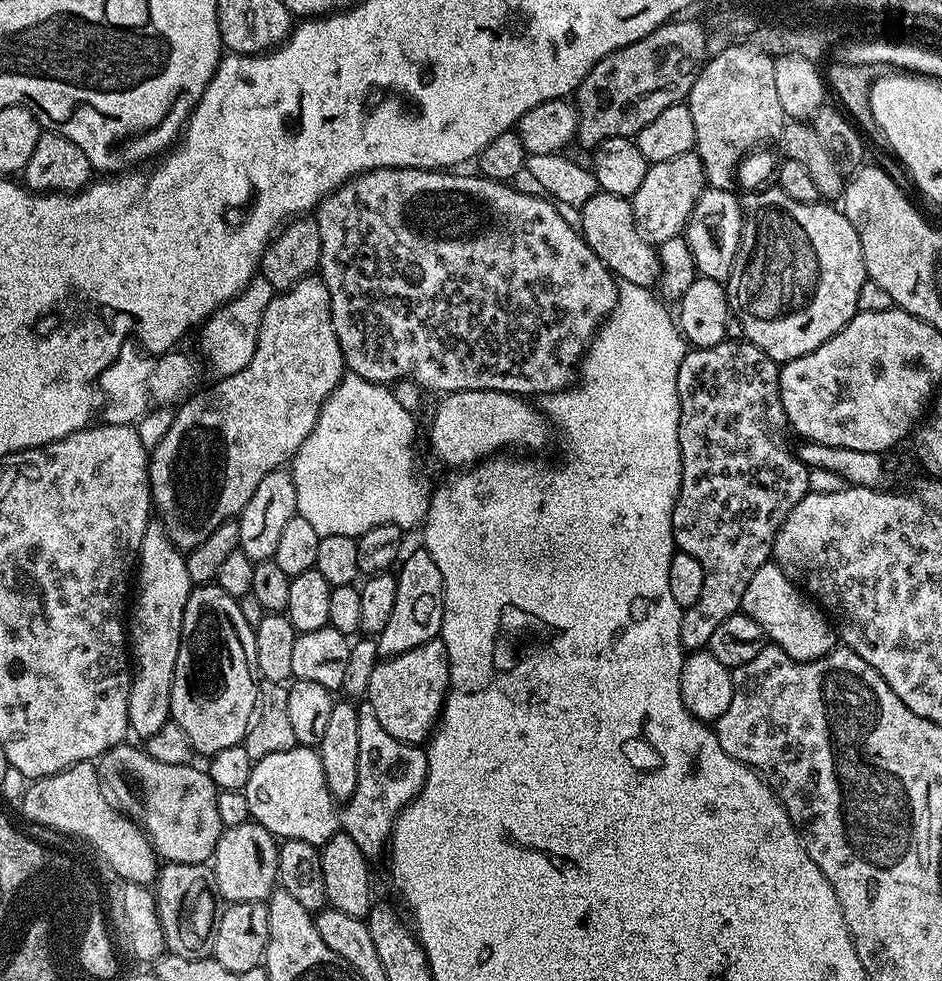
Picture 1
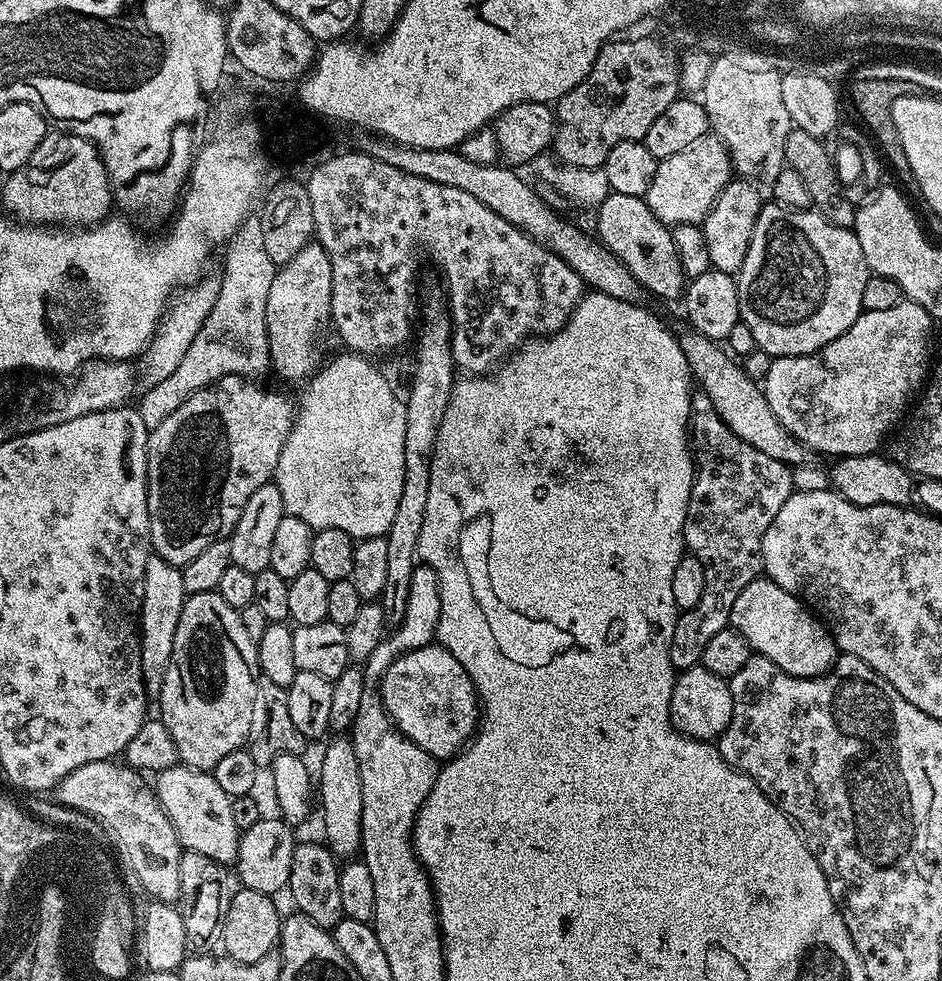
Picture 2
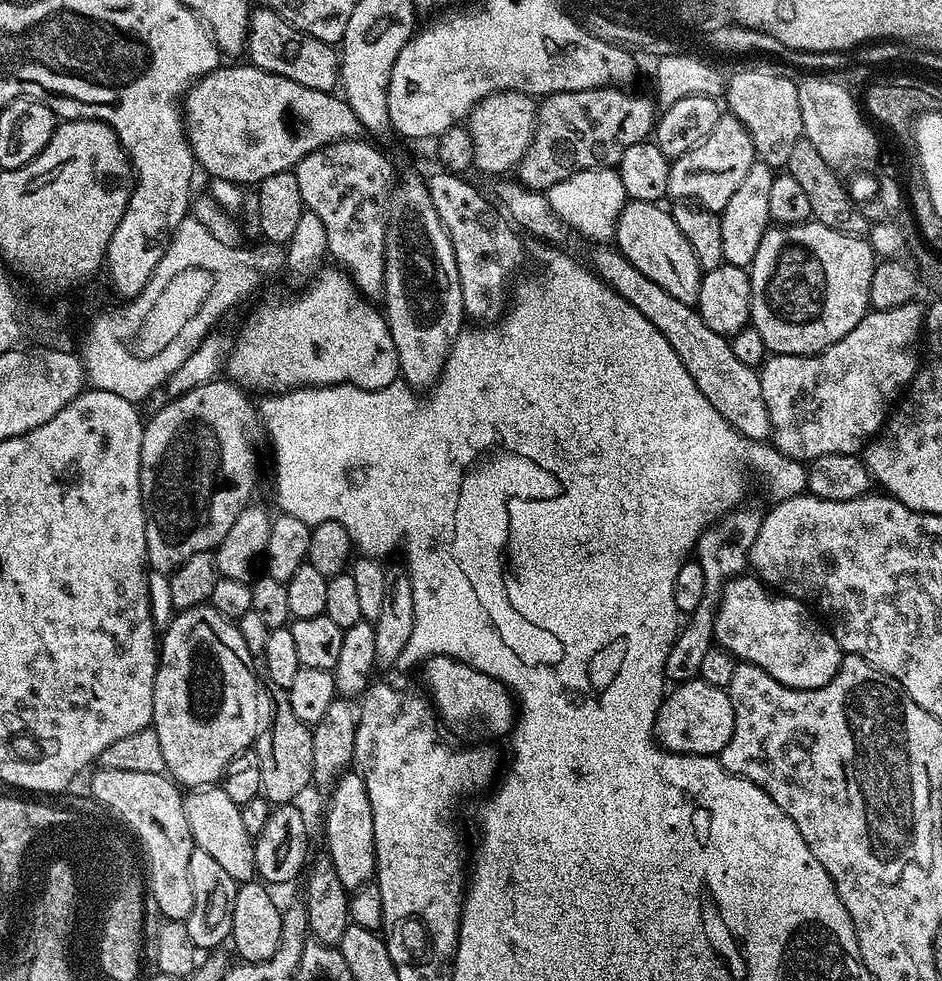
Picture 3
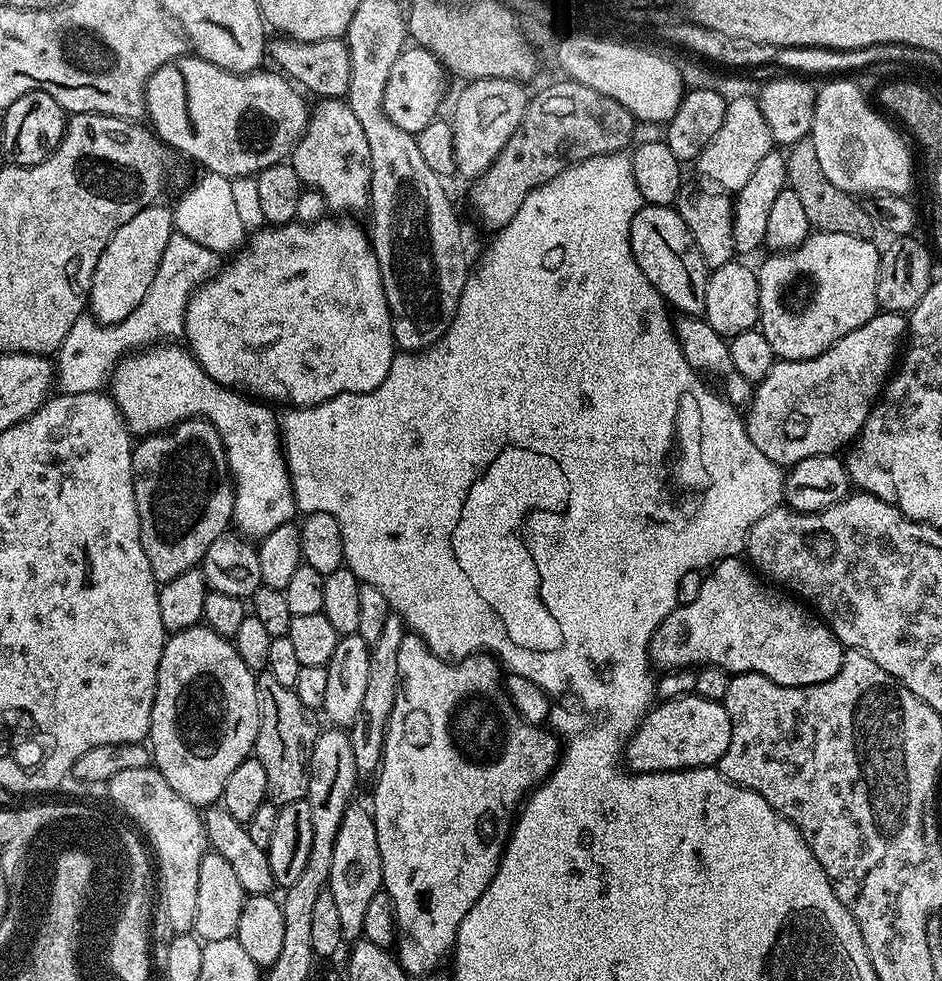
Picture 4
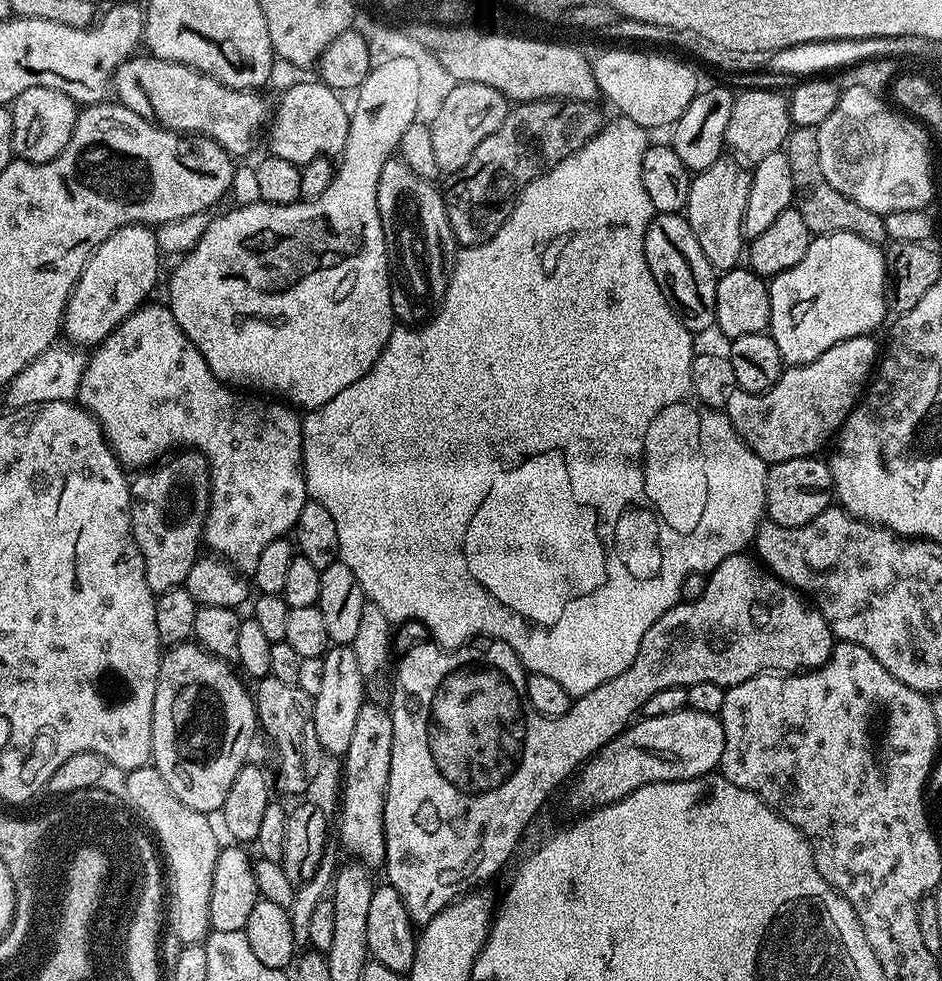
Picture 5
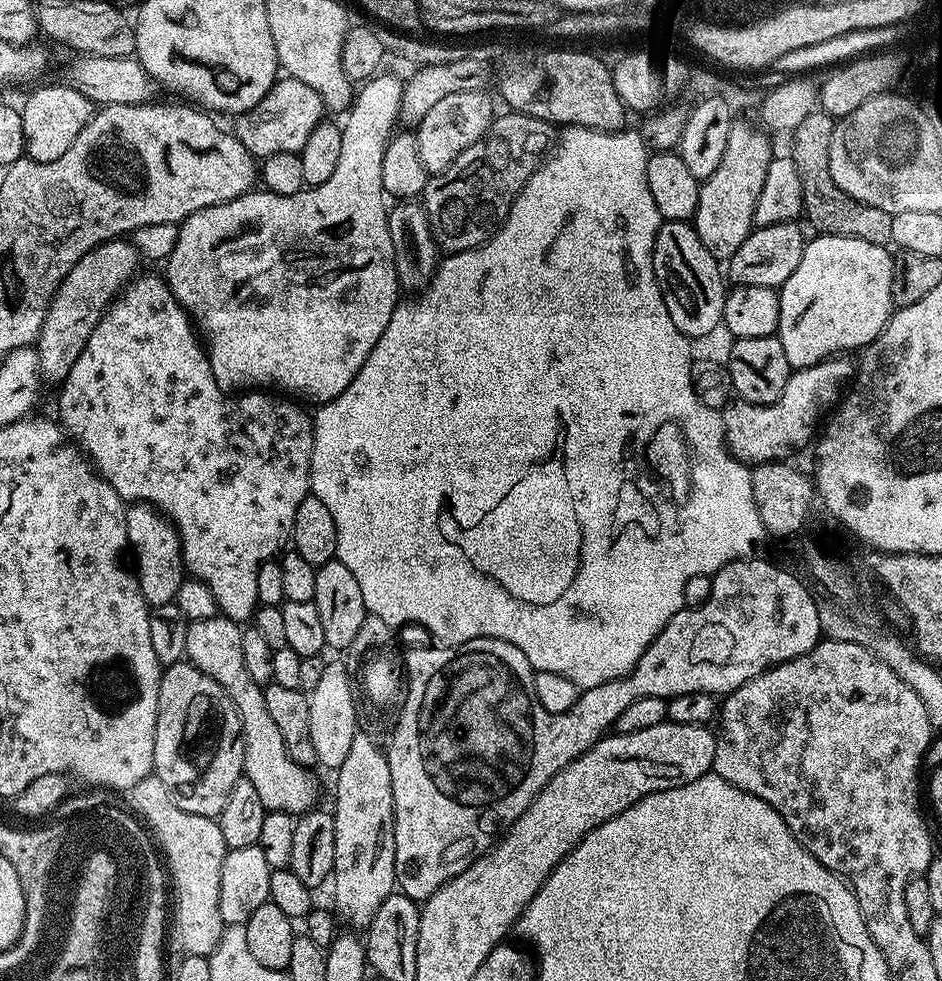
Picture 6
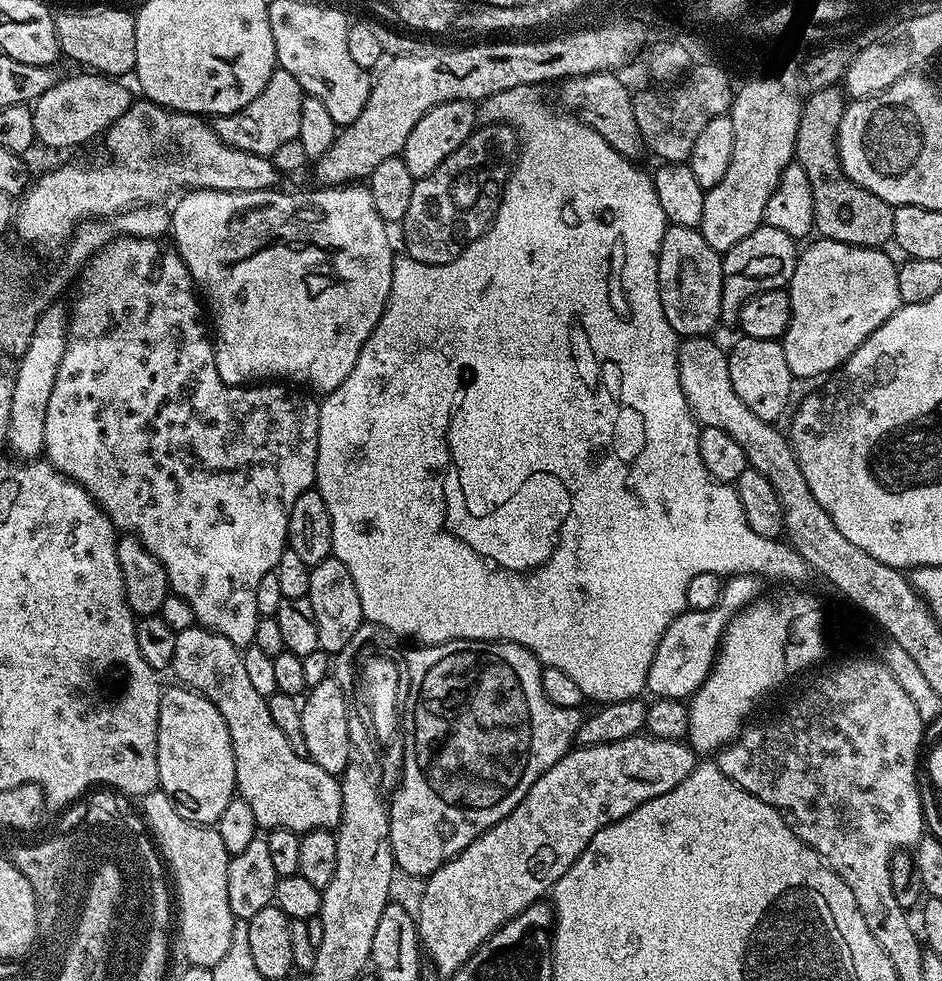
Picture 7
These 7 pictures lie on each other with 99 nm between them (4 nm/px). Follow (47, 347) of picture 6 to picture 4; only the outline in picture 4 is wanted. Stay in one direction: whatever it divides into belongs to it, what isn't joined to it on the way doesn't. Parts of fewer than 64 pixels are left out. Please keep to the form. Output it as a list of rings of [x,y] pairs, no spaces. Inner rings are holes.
[[[160,207],[143,208],[134,214],[126,226],[112,235],[106,250],[102,250],[102,258],[96,260],[94,278],[88,291],[87,311],[98,323],[122,322],[122,318],[126,318],[126,314],[134,314],[134,306],[146,298],[146,290],[150,290],[150,282],[154,282],[154,274],[158,274],[158,262],[162,262],[166,242],[170,242],[174,235],[173,209]]]

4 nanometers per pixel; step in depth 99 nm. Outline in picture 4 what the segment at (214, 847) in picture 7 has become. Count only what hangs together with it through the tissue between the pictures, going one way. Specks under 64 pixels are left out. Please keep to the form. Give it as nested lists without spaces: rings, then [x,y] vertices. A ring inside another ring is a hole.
[[[154,766],[122,770],[107,780],[107,788],[107,799],[143,833],[154,853],[154,868],[158,873],[158,908],[164,911],[165,922],[173,928],[173,933],[191,933],[194,914],[198,914],[198,866],[202,866],[202,858],[210,851],[201,809],[186,802],[186,798],[182,798],[182,794],[178,794],[178,790],[174,790],[174,786],[170,786]]]

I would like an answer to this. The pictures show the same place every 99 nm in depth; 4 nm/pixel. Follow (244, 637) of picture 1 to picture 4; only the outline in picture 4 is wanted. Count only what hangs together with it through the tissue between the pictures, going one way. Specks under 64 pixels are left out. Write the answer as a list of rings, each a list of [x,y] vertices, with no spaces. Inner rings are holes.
[[[203,623],[195,624],[181,632],[173,632],[165,639],[162,658],[158,662],[158,678],[156,679],[156,693],[154,694],[154,706],[152,707],[152,726],[150,729],[150,747],[154,767],[160,771],[162,778],[186,798],[186,802],[197,806],[212,806],[223,797],[226,790],[226,781],[230,779],[230,773],[240,765],[246,757],[253,755],[256,739],[258,738],[258,694],[256,693],[256,677],[253,669],[242,662],[235,643],[229,637],[218,634],[212,628]]]

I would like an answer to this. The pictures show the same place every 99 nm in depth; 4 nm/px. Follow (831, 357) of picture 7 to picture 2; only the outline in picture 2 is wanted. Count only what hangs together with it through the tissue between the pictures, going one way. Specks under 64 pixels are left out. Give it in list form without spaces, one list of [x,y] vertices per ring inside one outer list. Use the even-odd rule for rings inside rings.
[[[768,202],[761,207],[758,222],[754,222],[754,234],[750,238],[750,250],[746,250],[746,262],[742,262],[740,271],[735,273],[736,289],[738,290],[738,306],[743,324],[750,326],[750,334],[754,334],[754,342],[759,351],[773,358],[778,356],[811,356],[819,352],[822,346],[834,342],[864,311],[862,306],[862,290],[869,278],[868,263],[862,254],[862,246],[858,246],[855,231],[842,226],[834,226],[825,216],[815,210],[793,210],[784,205]]]

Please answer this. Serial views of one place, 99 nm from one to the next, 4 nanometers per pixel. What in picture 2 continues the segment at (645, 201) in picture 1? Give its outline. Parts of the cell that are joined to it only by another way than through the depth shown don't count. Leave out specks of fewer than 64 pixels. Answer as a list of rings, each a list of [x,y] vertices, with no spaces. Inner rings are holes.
[[[712,132],[681,153],[670,154],[657,163],[646,197],[654,218],[669,226],[703,223],[718,194],[732,179],[733,170],[728,149]]]

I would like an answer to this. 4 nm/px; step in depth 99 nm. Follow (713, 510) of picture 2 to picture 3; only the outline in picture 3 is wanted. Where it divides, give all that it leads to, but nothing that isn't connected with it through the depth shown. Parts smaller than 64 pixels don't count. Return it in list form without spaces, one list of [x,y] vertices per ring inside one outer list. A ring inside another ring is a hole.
[[[737,506],[724,513],[719,520],[712,521],[704,532],[696,539],[694,545],[695,559],[700,561],[702,570],[706,570],[706,594],[698,606],[687,617],[688,625],[681,627],[676,633],[670,650],[666,654],[664,675],[669,681],[683,682],[699,677],[706,650],[714,646],[714,622],[716,609],[724,595],[724,588],[731,580],[736,579],[749,567],[748,555],[754,546],[754,538],[758,538],[758,526],[762,515],[761,509]]]

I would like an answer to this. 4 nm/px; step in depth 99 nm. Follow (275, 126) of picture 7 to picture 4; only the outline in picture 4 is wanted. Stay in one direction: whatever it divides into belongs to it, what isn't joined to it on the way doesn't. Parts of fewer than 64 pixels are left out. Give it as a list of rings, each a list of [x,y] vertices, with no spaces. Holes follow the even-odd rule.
[[[321,99],[311,109],[308,125],[300,141],[292,149],[290,163],[301,185],[320,192],[329,209],[336,214],[354,214],[369,207],[372,198],[372,167],[370,146],[362,134],[362,122],[354,118],[354,110],[343,99]],[[336,211],[336,212],[335,212]]]

